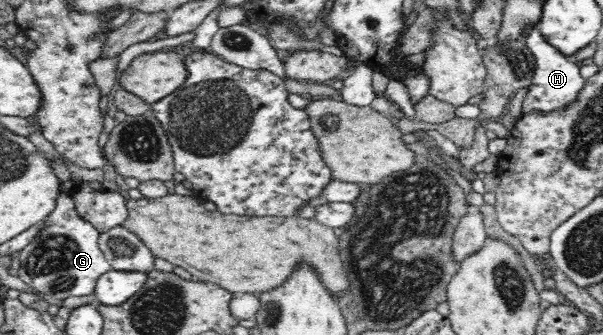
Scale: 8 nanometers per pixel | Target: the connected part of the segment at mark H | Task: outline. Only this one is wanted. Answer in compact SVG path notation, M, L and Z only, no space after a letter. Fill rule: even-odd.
M531 23L522 30L527 48L533 53L535 59L535 70L529 92L522 104L522 113L529 111L549 112L566 105L575 98L576 92L584 83L583 77L579 75L580 64L569 59L561 50L556 49L547 38L543 37L541 29L537 23Z

